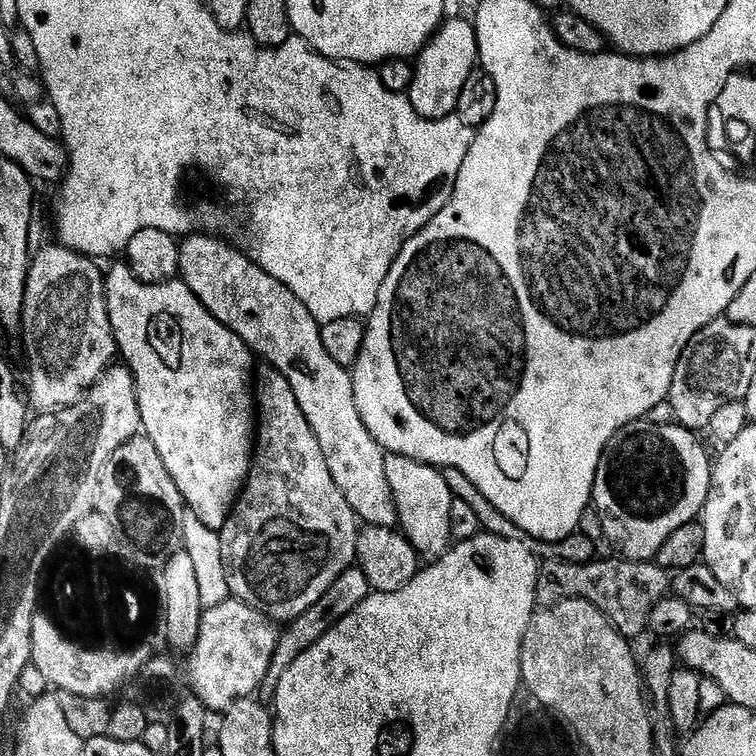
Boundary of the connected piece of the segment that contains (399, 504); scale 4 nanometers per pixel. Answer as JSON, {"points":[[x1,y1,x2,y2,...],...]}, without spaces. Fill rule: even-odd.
{"points":[[385,455,386,482,394,494,399,531,421,557,439,558,453,543,450,534,450,506,453,502,450,486,446,486,443,471,405,456]]}

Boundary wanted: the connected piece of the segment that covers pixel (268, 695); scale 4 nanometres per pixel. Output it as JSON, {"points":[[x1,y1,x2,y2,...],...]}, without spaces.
{"points":[[353,566,342,574,338,574,334,586,330,586,330,590,326,590,326,594,322,594,322,598,318,598,318,602,314,602,314,606,310,606,310,610,306,610,306,614,291,621,287,625,288,633,285,636,283,633,277,639,272,665,262,685,262,693,264,692,265,696,263,699,268,702,275,701,278,682,282,682,282,674,286,674,286,670,290,666,294,666,294,662,298,662,298,658,302,658,302,654,306,654,306,650,310,650,310,646,314,646,314,642,322,639,335,624,342,622,342,618,346,618,346,614,358,610,358,606,362,606,362,602,366,602,366,598,372,593,370,582,360,567]]}

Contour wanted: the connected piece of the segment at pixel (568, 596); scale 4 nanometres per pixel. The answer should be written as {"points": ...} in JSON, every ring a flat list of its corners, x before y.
{"points":[[597,558,588,564,571,564,561,560,549,560,539,565,536,574,536,602,541,609,553,608,562,600,585,600,593,604,606,619,612,621,612,625,625,638,645,635,648,632,650,622,650,610,658,606,664,597,670,592,669,569,660,567,655,562,646,560,629,560,627,558,617,559,617,564,612,560]]}

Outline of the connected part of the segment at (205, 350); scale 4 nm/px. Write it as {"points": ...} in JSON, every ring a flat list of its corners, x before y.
{"points":[[120,262,112,269,107,269,104,293,116,347,122,360,124,356,123,363,131,370,136,383,140,426,143,435,148,436,150,442,154,442,154,450,158,450,158,454,162,454,162,462,166,462,166,470,170,470,170,478,174,478,185,505,194,514,198,514,198,518,207,528,219,530,224,527,236,501,240,499,240,493,244,490,244,482,248,478,248,471,252,469,254,459,254,388,250,383,250,377,254,372,252,351,244,345,242,338,238,338,238,334,234,334,222,322,218,322,218,318,214,318,214,314,210,314,210,310,206,310,206,306,202,306,202,302,198,302,196,295,179,279,170,280,167,284,143,284,134,275,130,265]]}

